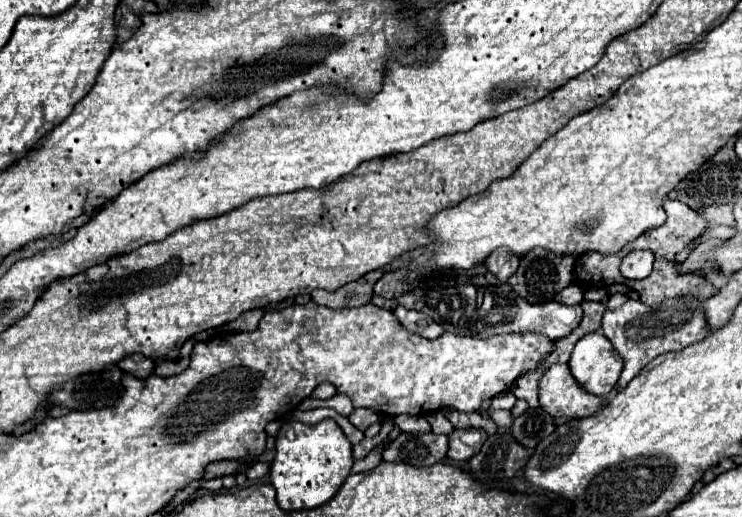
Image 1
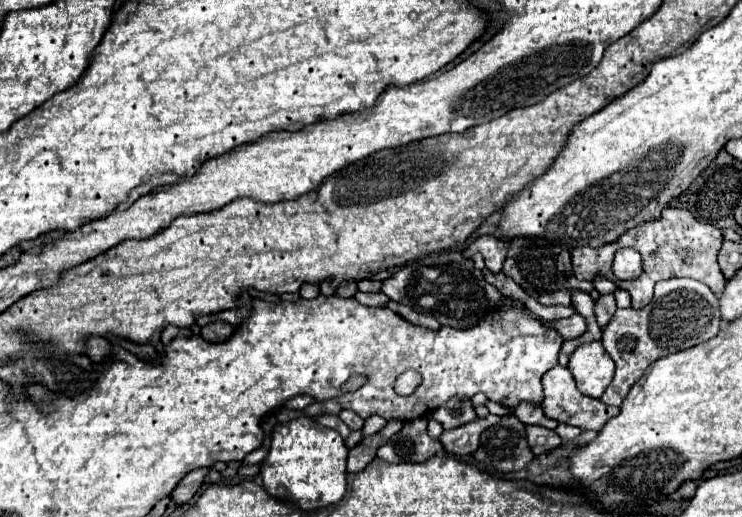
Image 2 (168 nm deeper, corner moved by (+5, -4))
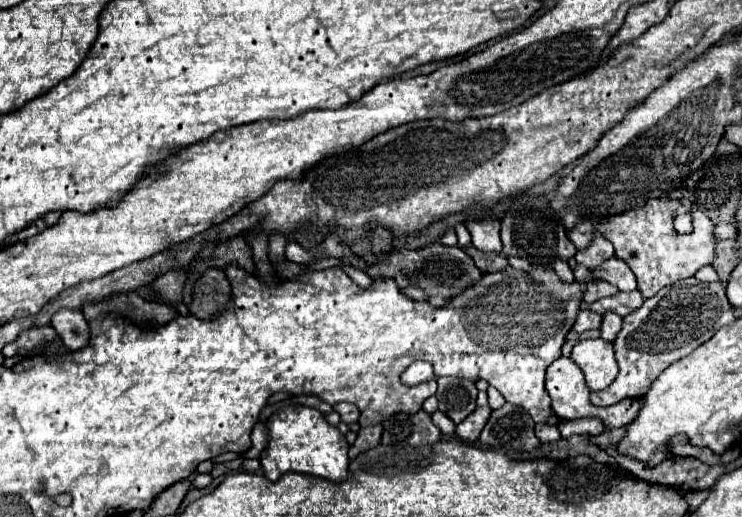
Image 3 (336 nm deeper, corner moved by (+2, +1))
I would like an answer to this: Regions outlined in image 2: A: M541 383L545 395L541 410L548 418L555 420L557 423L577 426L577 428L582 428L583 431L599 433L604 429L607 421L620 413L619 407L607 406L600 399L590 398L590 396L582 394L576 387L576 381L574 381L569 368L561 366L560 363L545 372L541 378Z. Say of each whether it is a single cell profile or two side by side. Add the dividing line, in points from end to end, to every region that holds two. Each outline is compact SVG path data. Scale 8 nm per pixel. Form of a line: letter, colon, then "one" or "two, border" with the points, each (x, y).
A: one

